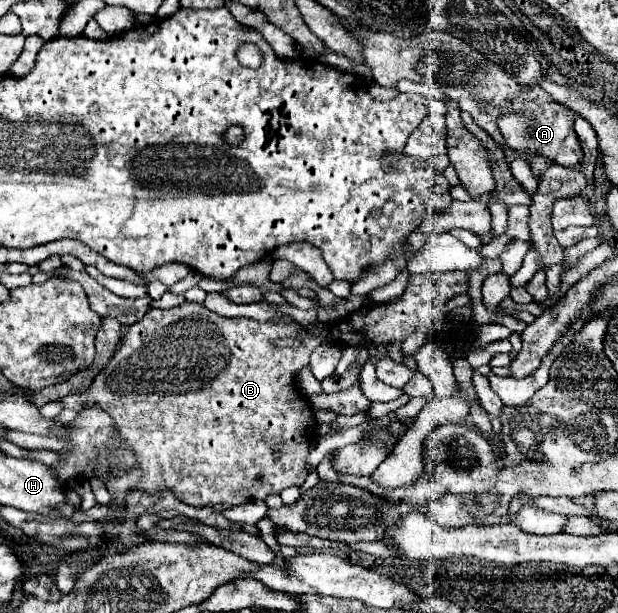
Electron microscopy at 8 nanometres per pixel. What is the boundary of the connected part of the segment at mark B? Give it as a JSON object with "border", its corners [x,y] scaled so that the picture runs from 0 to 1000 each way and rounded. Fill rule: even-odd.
{"border":[[[298,491],[294,498],[262,507],[262,504],[243,504],[223,527],[217,527],[201,553],[197,569],[178,586],[178,592],[159,608],[159,615],[152,618],[149,631],[139,641],[123,641],[123,644],[110,644],[100,651],[104,664],[129,670],[139,661],[162,661],[172,674],[181,677],[188,697],[191,697],[191,716],[178,716],[175,726],[178,729],[191,729],[197,723],[207,723],[210,729],[217,729],[220,736],[220,755],[210,768],[181,768],[181,781],[175,781],[175,798],[184,808],[184,817],[178,821],[178,827],[201,827],[201,804],[210,798],[230,798],[230,801],[262,801],[262,798],[278,798],[285,804],[285,811],[304,824],[314,827],[333,827],[333,824],[346,824],[350,830],[375,830],[382,824],[392,824],[405,814],[430,814],[440,804],[453,804],[456,798],[469,794],[469,791],[489,791],[498,778],[495,768],[495,746],[498,736],[505,729],[505,719],[511,713],[511,697],[515,687],[508,684],[508,674],[502,667],[498,651],[489,644],[489,638],[482,638],[479,631],[479,612],[498,599],[502,589],[502,576],[518,563],[521,556],[498,543],[485,527],[421,527],[411,520],[398,520],[398,517],[356,517],[343,507],[337,507],[330,498],[324,494],[304,494]],[[447,553],[479,553],[482,560],[469,563],[469,566],[447,566],[443,556]],[[443,739],[453,739],[453,749],[443,749]]]}

